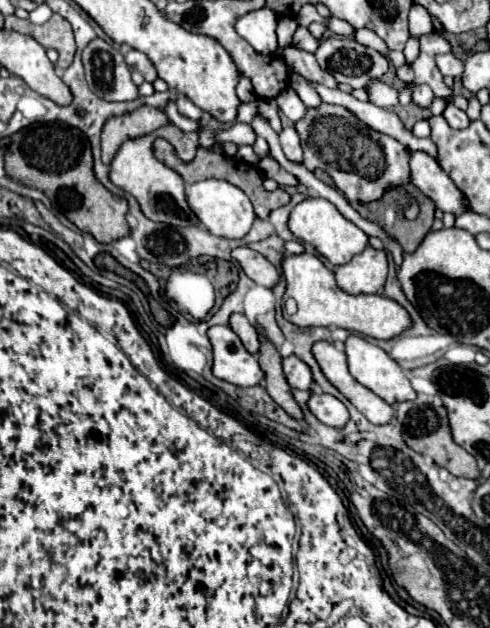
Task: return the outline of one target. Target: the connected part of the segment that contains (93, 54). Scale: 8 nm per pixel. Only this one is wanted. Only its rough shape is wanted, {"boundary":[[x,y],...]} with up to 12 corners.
{"boundary":[[105,40],[81,52],[89,90],[109,102],[139,96],[123,56]]}

